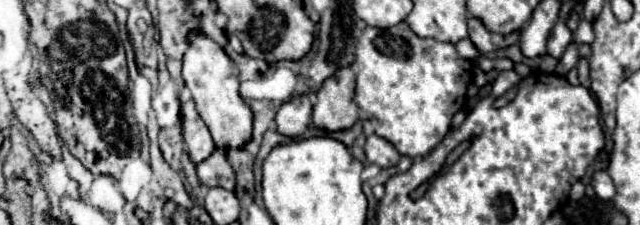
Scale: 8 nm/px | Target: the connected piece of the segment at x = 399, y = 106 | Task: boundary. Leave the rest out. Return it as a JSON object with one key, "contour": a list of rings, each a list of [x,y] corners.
{"contour":[[[404,21],[390,29],[366,27],[356,44],[355,58],[358,75],[356,75],[354,102],[374,125],[374,133],[388,139],[402,155],[408,157],[428,155],[448,133],[452,115],[464,109],[466,89],[472,79],[470,61],[462,59],[458,53],[454,59],[452,43],[440,43],[436,39],[420,39],[416,33],[412,33],[412,29]]]}

